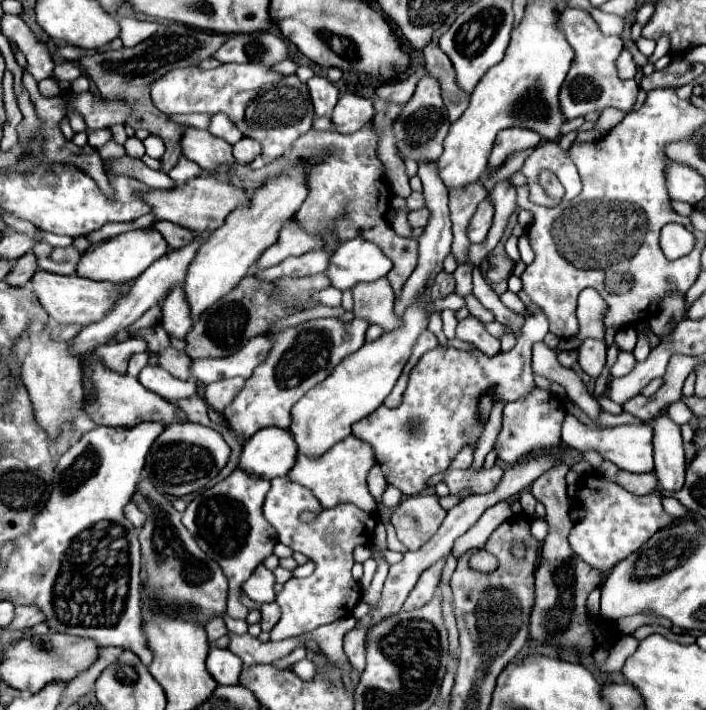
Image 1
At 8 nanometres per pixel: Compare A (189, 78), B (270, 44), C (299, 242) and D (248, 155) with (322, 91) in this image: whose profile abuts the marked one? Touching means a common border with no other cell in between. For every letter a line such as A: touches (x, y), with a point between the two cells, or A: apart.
A: touches (311, 100)
B: apart
C: apart
D: apart

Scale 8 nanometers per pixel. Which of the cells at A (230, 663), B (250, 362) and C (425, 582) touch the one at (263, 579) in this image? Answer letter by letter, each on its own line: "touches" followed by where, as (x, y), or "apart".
A: apart
B: apart
C: apart

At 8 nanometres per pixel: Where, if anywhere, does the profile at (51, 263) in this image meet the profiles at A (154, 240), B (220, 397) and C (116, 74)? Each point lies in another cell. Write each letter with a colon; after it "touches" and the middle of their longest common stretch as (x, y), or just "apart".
A: touches (77, 263)
B: apart
C: apart

